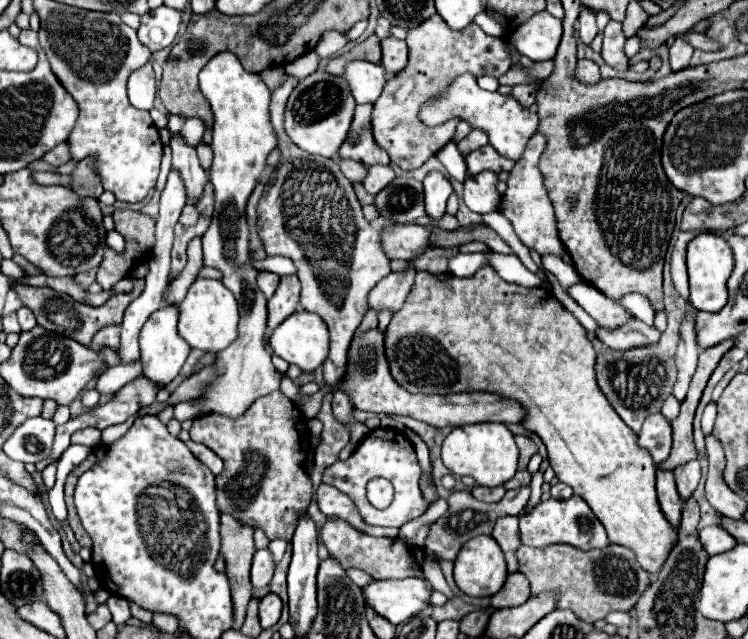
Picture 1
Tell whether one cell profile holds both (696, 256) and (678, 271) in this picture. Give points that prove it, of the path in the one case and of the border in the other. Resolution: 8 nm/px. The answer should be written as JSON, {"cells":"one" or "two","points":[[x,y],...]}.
{"cells":"two","points":[[689,302],[690,290],[688,270],[686,267],[686,249],[687,244],[697,234],[700,234],[701,232]]}

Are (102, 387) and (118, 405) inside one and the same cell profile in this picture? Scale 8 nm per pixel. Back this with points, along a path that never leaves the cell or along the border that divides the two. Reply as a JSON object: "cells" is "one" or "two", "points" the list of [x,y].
{"cells":"two","points":[[110,397],[113,397],[115,392],[118,392],[123,386],[144,375]]}

